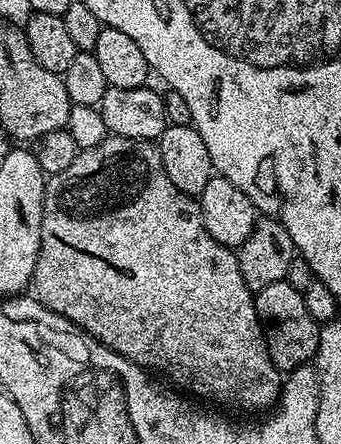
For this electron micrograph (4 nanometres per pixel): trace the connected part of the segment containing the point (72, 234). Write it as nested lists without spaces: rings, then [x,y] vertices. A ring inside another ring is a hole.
[[[107,134],[100,145],[79,150],[76,161],[72,161],[72,165],[68,165],[64,173],[56,173],[47,178],[42,202],[42,240],[40,253],[36,257],[32,295],[48,309],[52,309],[52,313],[60,313],[60,317],[72,321],[81,331],[108,345],[108,349],[120,353],[120,357],[132,361],[137,367],[145,367],[147,371],[157,373],[163,380],[171,379],[175,388],[183,387],[178,389],[183,392],[191,391],[186,392],[191,396],[199,395],[194,396],[199,400],[207,399],[210,403],[219,403],[220,406],[231,407],[234,411],[269,412],[282,394],[284,379],[268,353],[266,333],[254,304],[255,292],[248,289],[244,276],[240,274],[237,254],[231,248],[220,245],[214,240],[212,233],[208,233],[201,202],[172,185],[168,173],[164,173],[164,161],[160,161],[160,153],[153,142]]]

